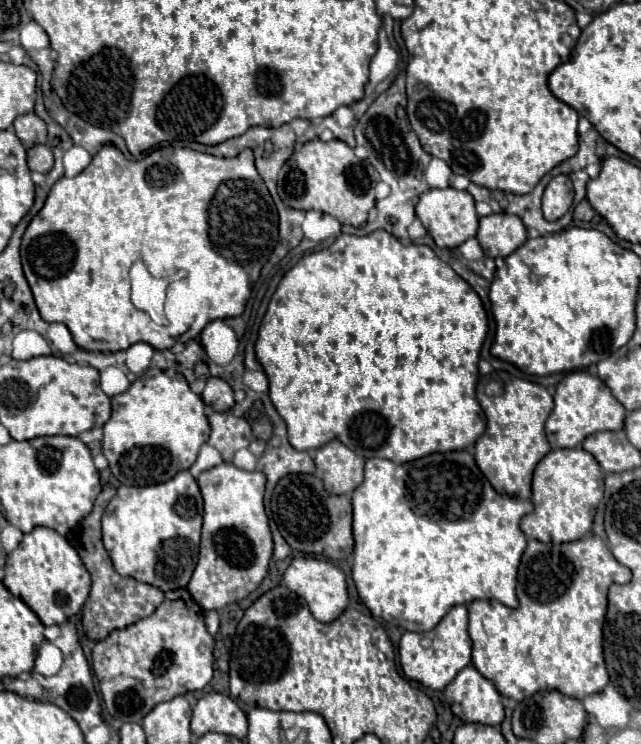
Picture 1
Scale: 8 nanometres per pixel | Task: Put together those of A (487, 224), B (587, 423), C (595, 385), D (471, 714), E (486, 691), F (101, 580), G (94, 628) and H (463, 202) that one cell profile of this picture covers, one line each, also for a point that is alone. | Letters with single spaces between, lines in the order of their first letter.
A
B C
D E
F G
H

